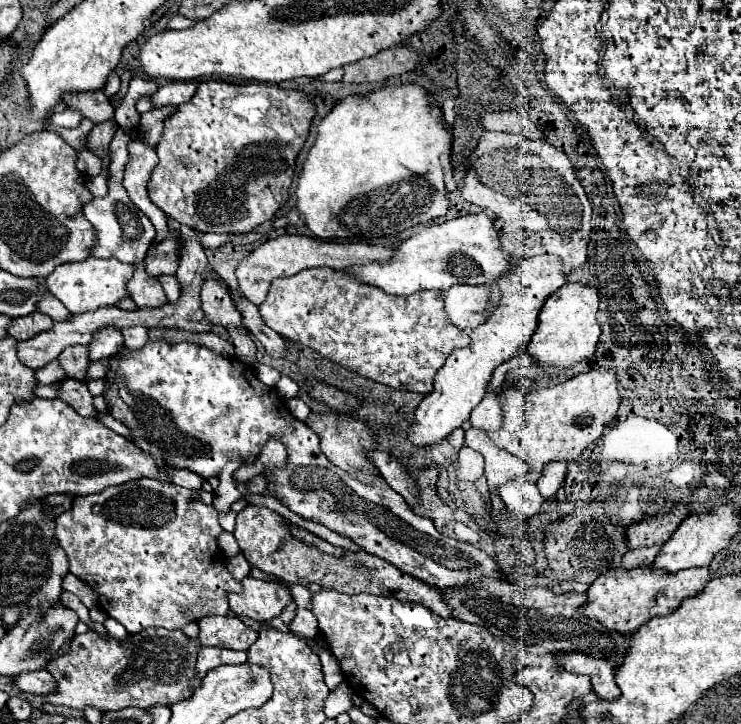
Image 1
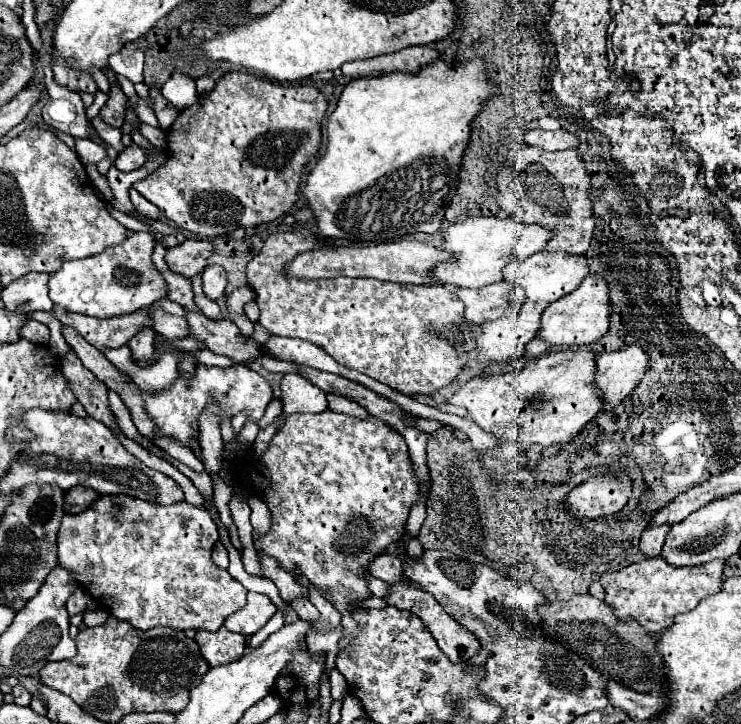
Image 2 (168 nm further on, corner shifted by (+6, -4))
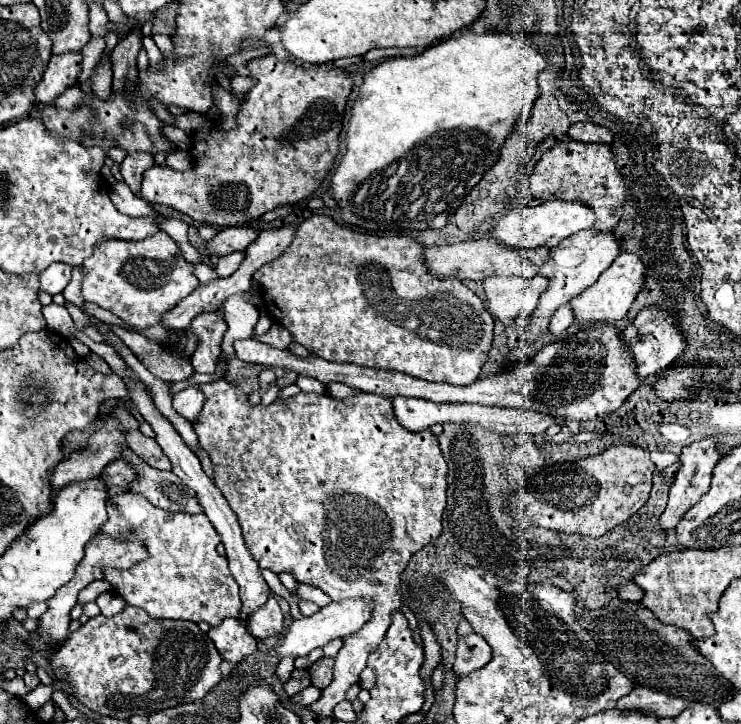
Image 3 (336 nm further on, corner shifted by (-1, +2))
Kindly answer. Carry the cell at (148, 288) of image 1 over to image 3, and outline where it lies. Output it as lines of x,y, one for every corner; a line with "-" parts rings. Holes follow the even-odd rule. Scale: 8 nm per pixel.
202,313
192,321
190,329
200,339
198,357
192,357
192,367
198,373
212,375
216,371
220,343
222,343
222,337
224,337
228,325
220,313

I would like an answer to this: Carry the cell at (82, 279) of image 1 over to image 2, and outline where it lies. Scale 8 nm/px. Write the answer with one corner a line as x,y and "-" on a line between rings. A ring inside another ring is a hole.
131,233
121,245
113,245
107,251
77,259
77,261
65,261
59,271
55,271
49,279
49,297
55,305
61,305
63,309
71,313
81,313
81,315
91,315
91,317
113,317
113,315
125,315
139,311
153,301
161,299
167,293
167,283
163,275
155,269
151,261
153,253
153,235
151,233

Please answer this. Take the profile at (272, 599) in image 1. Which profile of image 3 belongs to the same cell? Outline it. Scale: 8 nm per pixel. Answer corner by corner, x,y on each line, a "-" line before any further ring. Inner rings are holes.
274,597
266,601
264,607
252,613
252,617
246,623
248,631
256,639
268,639
268,637
278,637
284,633
284,615
276,603

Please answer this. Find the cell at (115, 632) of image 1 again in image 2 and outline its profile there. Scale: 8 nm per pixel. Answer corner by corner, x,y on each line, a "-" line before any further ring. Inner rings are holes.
97,609
97,611
87,611
83,613
83,621
87,627
95,627
95,625
101,625
103,621
109,619
109,613
103,611
103,609

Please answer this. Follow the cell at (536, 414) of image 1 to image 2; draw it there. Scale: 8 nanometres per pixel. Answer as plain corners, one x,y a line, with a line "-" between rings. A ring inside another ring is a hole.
633,345
597,357
595,385
601,391
603,411
617,407
637,387
645,371
647,355

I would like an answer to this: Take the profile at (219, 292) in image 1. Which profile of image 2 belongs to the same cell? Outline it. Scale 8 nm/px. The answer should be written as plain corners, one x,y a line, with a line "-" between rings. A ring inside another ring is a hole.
209,265
203,273
203,291
211,301
217,301
225,295
225,287
227,287
227,275
225,269
221,265

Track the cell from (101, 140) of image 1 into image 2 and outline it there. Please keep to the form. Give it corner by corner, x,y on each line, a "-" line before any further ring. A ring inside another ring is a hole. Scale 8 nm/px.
111,85
109,99
107,99
105,107
99,111
99,117
111,127
121,127
125,123
125,107
127,107
125,93
121,91
121,87

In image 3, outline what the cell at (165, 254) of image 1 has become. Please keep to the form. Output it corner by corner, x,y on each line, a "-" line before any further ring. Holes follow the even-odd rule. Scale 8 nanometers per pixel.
226,227
208,243
208,251
210,255
218,257
228,255
232,251
244,251
256,237
258,231
252,227

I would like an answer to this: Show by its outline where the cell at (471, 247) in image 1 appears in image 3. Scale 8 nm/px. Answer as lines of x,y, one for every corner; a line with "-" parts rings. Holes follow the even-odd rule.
544,201
544,203
532,203
526,207
518,207
506,213
502,219
496,221
490,235
502,245
508,245
512,249
534,249
540,245
556,247
562,239
582,229
590,229
594,221
596,221
596,215
592,207
584,205
582,201

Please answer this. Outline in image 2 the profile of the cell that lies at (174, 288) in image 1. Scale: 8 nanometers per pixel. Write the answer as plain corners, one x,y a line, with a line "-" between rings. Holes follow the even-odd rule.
139,145
127,147
127,149
121,151
121,153
117,155
117,159
115,159
115,167
117,167
119,171
125,171
125,173
139,169
143,163
145,163
145,153
143,153
143,149
141,149

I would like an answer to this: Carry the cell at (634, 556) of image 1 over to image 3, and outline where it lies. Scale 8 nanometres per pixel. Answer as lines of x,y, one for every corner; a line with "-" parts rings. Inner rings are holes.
702,439
702,441
694,441
690,445
686,445
680,453
680,461
682,461
682,467
676,475
676,481
674,485
670,487
670,501
668,501
668,507
666,511
662,513
660,517
660,527
664,531
670,531
678,525
678,521
684,517
684,513
704,495
708,493
710,489
710,479
712,479
712,469
716,467
720,459
720,451
716,447
716,439

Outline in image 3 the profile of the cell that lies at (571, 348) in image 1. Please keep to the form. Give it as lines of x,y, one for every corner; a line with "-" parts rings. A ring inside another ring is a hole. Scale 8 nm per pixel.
620,253
616,257
616,261
600,275
596,285
590,285
588,289
584,289
584,293
574,297
570,301
570,305
574,309
574,317
582,325
600,323
600,321
614,323
614,321
626,317
626,313
628,313
630,305
634,303
636,295
640,293
640,289
644,289
644,263
634,253

